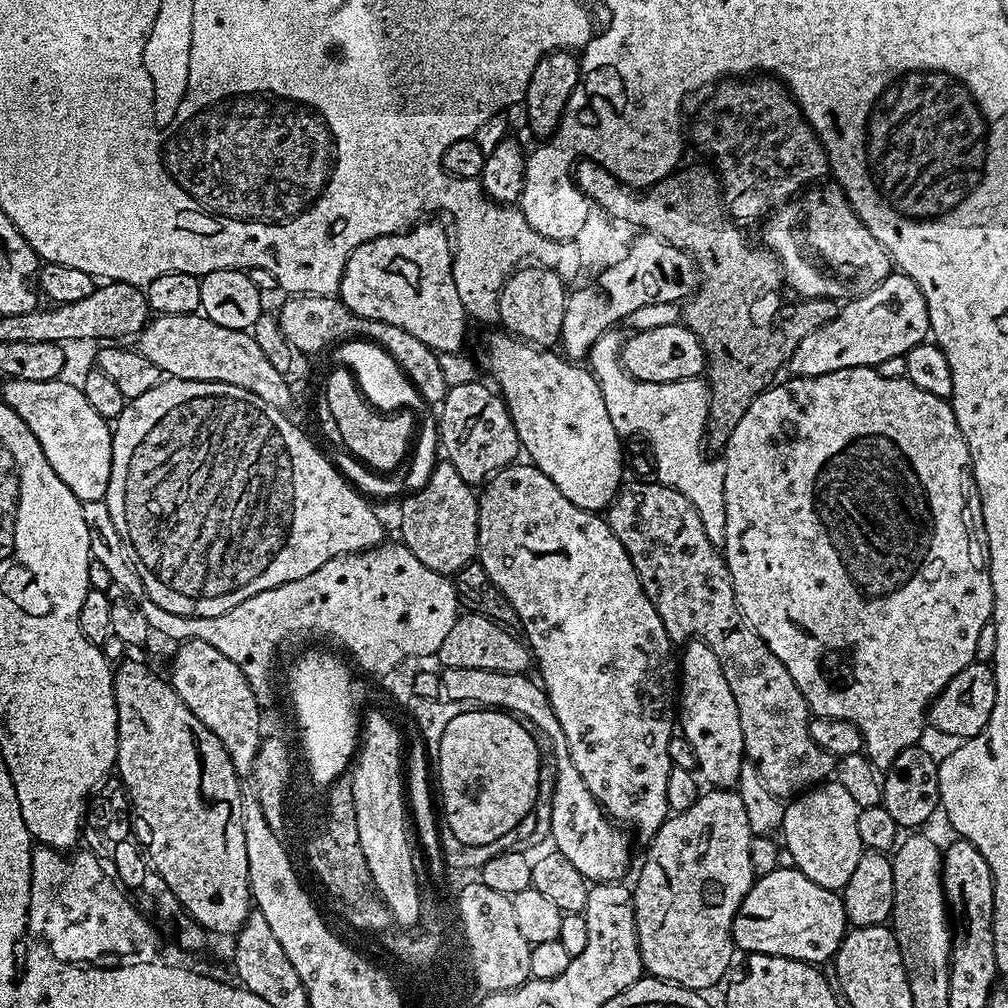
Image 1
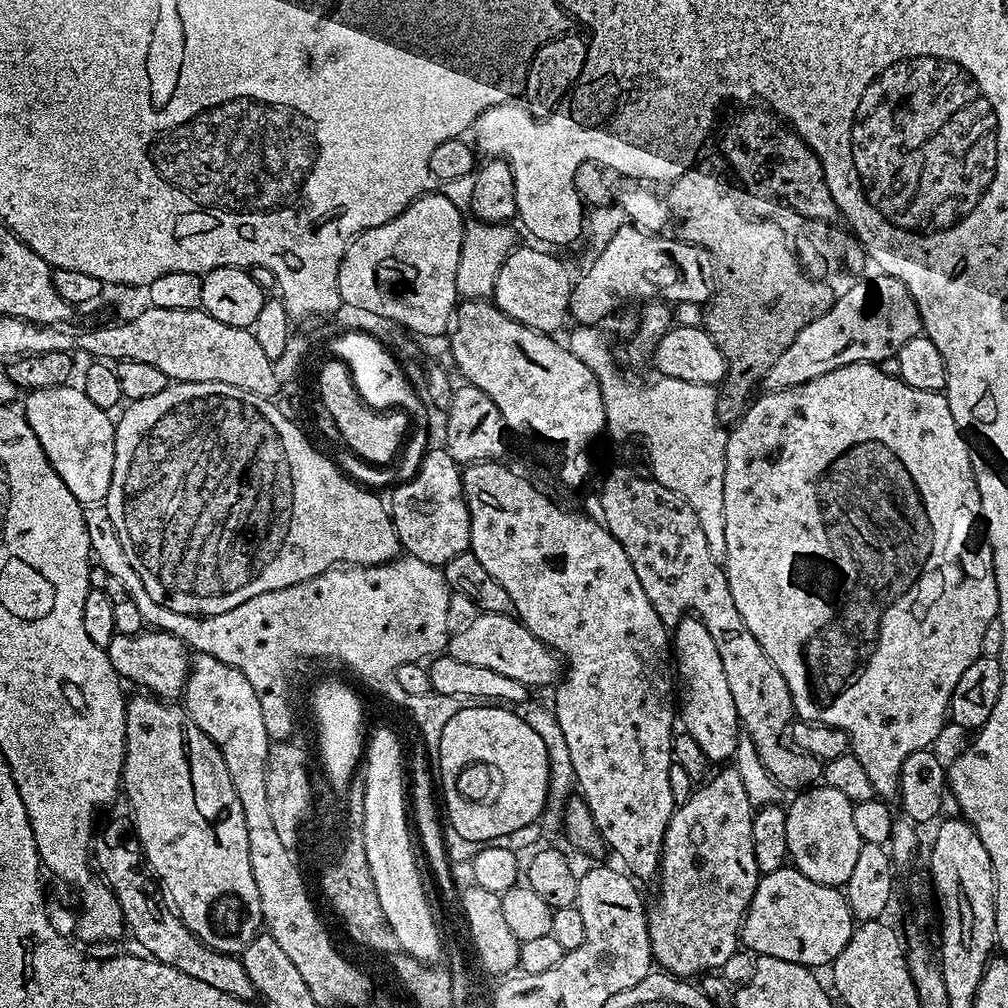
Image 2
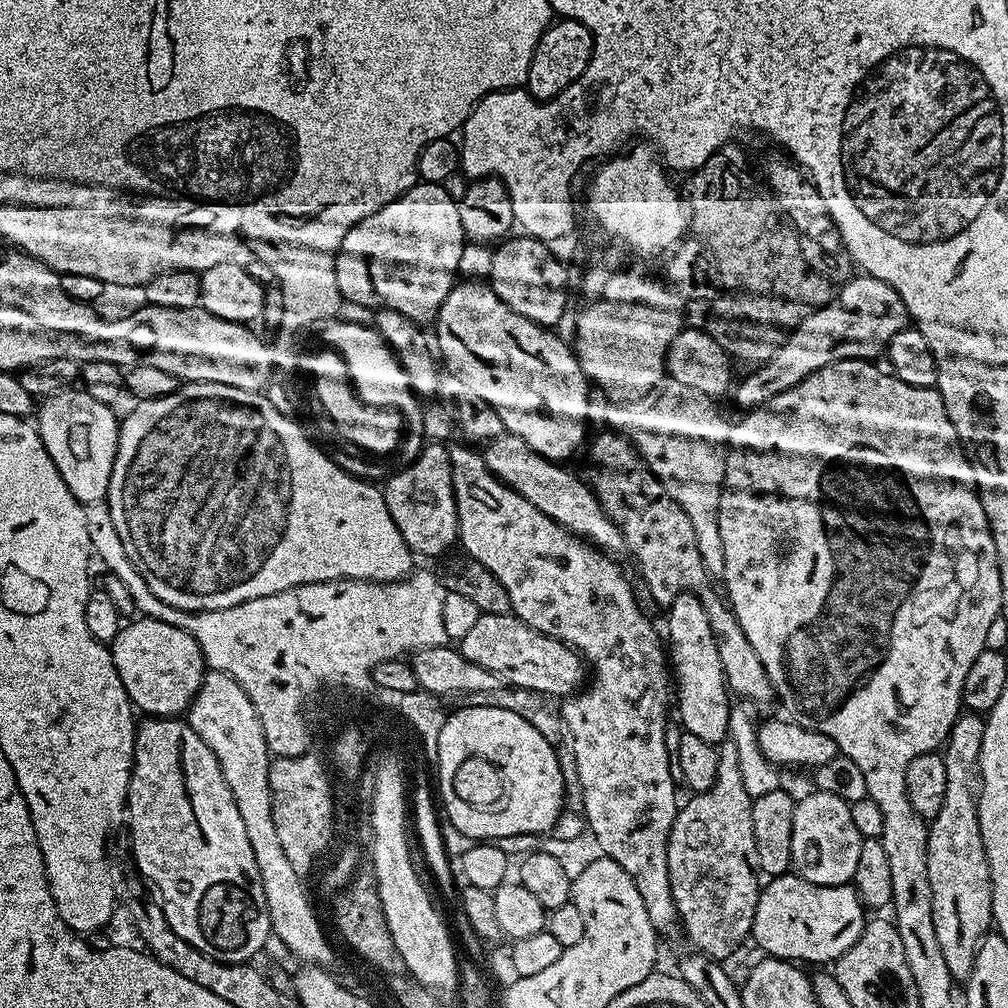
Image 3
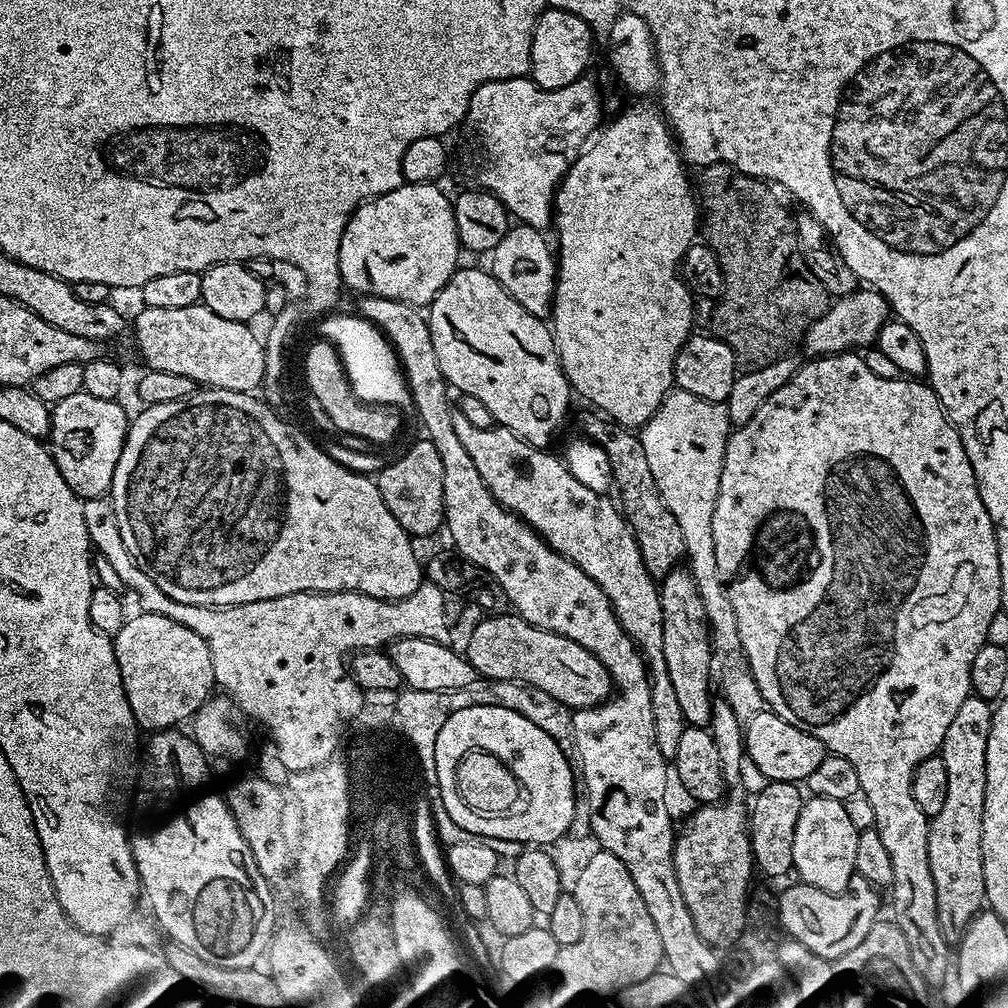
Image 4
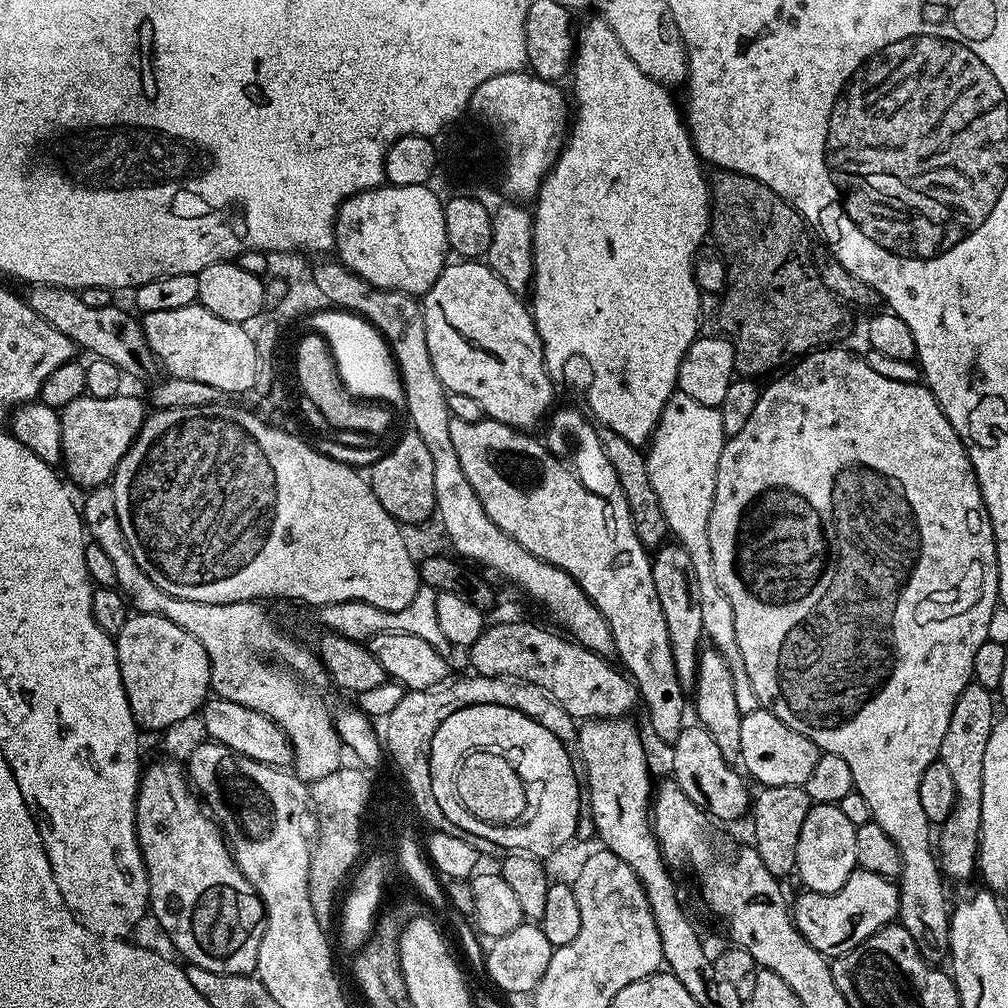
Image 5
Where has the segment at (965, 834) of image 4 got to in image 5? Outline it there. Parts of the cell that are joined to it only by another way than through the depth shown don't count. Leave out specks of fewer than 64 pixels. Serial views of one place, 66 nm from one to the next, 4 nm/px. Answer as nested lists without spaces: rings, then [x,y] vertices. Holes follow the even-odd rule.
[[[973,682],[962,690],[954,710],[950,714],[950,726],[946,726],[946,738],[942,738],[939,763],[950,770],[954,778],[956,804],[945,818],[938,832],[938,863],[940,871],[949,881],[964,880],[978,868],[978,837],[982,814],[982,761],[986,758],[986,742],[990,742],[992,726],[998,719],[994,696],[983,685]]]

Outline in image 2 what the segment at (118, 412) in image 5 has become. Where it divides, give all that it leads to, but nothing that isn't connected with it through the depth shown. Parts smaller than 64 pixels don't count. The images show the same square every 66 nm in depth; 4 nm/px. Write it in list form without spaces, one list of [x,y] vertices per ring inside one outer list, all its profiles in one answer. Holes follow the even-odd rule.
[[[59,384],[53,388],[33,388],[27,393],[22,407],[22,415],[27,420],[30,430],[38,438],[50,466],[62,478],[64,485],[74,494],[74,498],[82,506],[98,504],[108,499],[110,478],[114,474],[114,442],[116,441],[116,425],[113,417],[105,409],[94,406],[90,398],[86,398],[83,387],[72,388],[68,384]]]

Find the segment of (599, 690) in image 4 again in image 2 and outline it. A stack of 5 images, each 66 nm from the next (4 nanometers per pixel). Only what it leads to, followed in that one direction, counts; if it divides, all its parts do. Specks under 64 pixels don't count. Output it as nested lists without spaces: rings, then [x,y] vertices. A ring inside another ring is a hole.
[[[480,612],[465,628],[451,633],[448,638],[447,655],[458,662],[467,662],[470,666],[482,666],[494,670],[505,678],[514,678],[529,686],[535,684],[555,685],[562,675],[562,661],[551,648],[546,647],[515,616],[503,616],[493,612]]]

